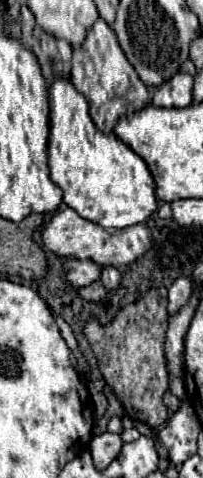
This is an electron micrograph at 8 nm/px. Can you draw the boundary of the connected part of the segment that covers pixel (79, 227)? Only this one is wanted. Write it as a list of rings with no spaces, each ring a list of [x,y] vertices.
[[[65,207],[55,211],[51,221],[41,229],[43,245],[59,257],[75,257],[75,259],[89,259],[97,265],[111,265],[121,267],[133,263],[139,255],[145,253],[151,245],[151,231],[143,225],[131,225],[125,229],[105,229],[91,221],[81,219],[73,209]]]

